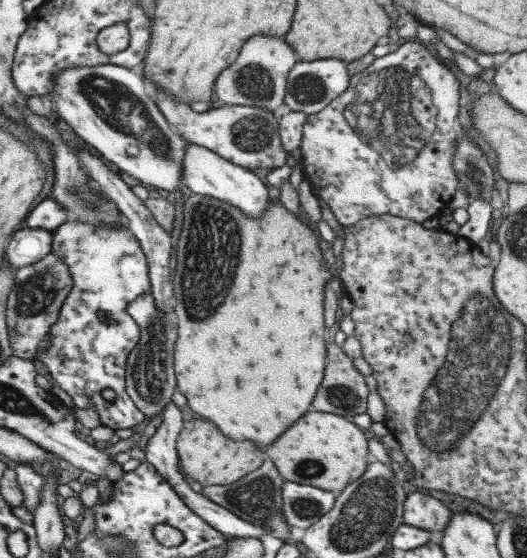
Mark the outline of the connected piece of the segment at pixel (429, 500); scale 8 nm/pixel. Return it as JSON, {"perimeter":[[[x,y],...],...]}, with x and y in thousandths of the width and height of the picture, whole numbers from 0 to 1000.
{"perimeter":[[[791,880],[772,887],[767,935],[778,943],[841,955],[861,919],[822,885]]]}

